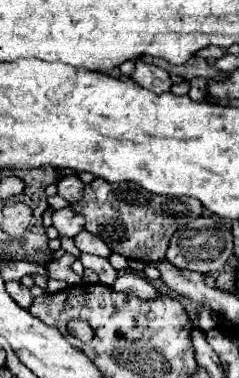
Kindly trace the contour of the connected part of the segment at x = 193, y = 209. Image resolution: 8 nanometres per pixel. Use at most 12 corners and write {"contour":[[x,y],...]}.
{"contour":[[94,179],[72,209],[128,259],[166,257],[196,199]]}

